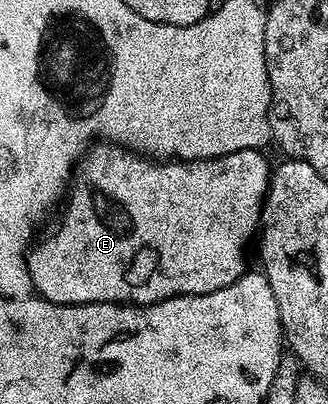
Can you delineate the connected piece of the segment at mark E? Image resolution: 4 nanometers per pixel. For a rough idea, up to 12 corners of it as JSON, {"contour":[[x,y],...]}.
{"contour":[[96,141],[27,255],[51,303],[241,279],[263,150],[156,161]]}

